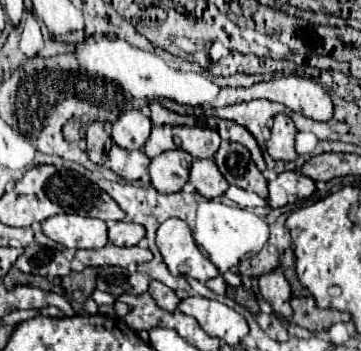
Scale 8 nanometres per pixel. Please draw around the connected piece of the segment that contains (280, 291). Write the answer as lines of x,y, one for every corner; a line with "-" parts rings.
273,270
269,274
259,276
259,290
277,314
281,314
285,318
293,316
293,308
289,304
291,302
291,286
281,270

